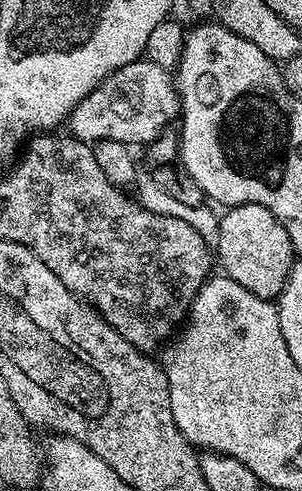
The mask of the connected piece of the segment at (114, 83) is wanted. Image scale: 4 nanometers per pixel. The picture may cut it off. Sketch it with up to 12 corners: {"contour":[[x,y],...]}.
{"contour":[[140,58],[69,117],[79,140],[153,143],[180,115],[172,73]]}

